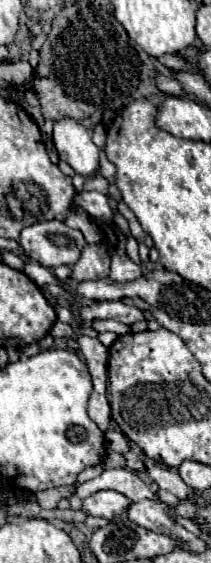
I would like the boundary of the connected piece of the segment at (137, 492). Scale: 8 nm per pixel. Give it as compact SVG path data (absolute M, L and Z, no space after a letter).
M112 469L112 471L104 471L100 477L80 485L76 489L76 495L80 495L82 499L100 491L100 489L114 489L120 491L122 495L126 495L130 501L142 501L142 499L152 499L152 501L160 501L150 487L138 477L138 473L130 471L130 469Z

